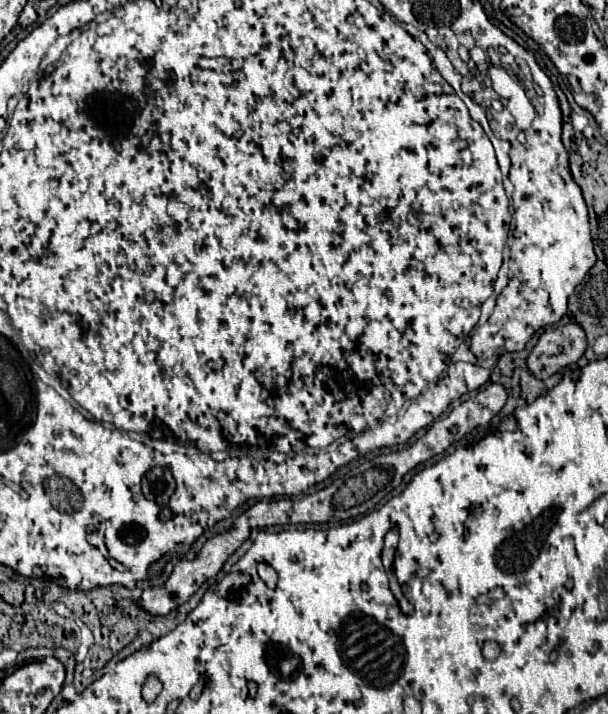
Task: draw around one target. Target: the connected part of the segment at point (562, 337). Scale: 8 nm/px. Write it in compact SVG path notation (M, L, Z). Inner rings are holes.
M577 323L555 327L539 337L539 343L527 357L527 369L537 379L547 379L559 369L575 363L587 347L583 329Z

